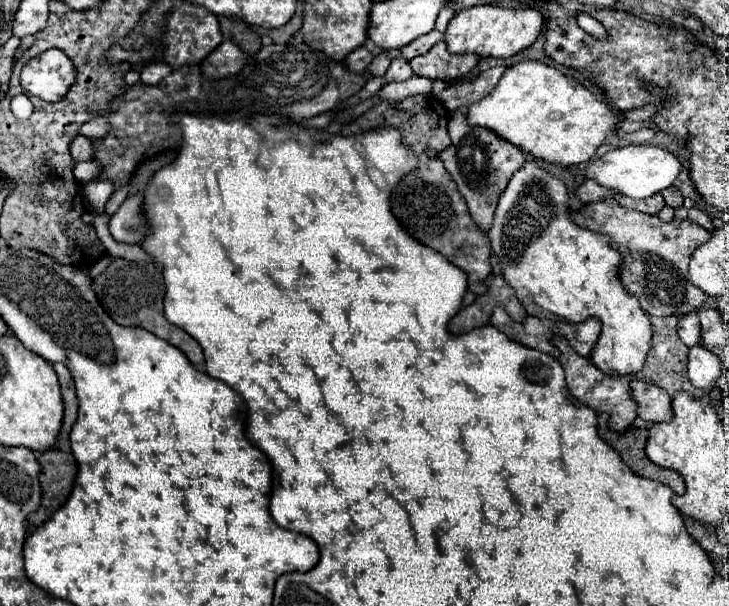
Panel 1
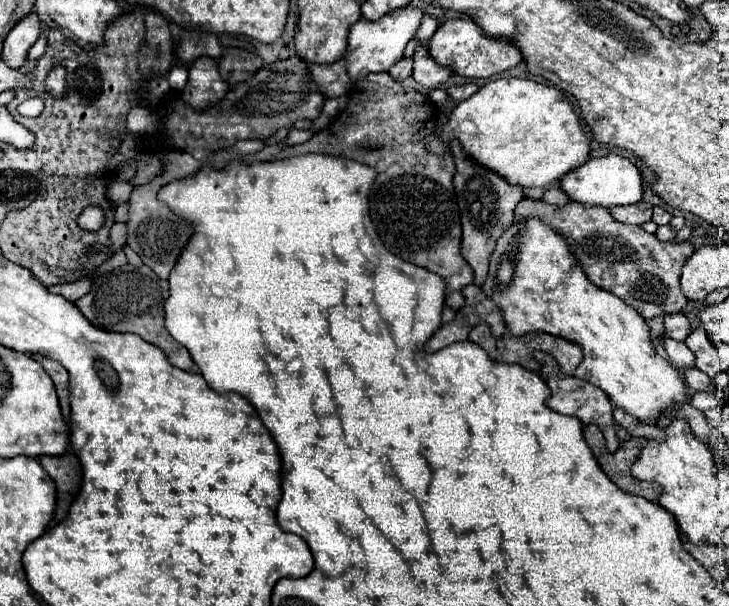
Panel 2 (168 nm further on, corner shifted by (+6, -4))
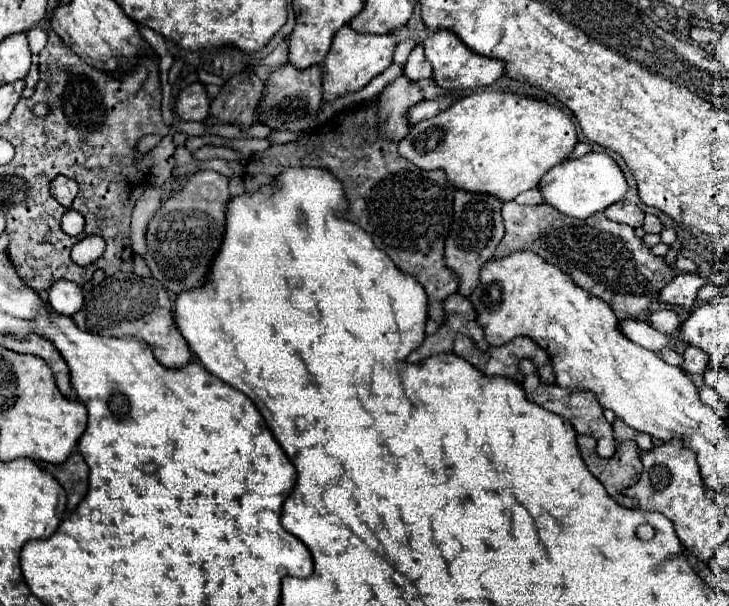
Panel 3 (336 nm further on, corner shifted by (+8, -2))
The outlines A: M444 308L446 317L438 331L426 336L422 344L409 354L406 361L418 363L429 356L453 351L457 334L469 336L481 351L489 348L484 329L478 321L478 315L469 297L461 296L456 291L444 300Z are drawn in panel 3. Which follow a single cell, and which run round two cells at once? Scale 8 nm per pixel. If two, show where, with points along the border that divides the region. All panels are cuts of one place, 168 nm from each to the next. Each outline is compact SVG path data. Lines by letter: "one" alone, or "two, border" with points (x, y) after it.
A: one

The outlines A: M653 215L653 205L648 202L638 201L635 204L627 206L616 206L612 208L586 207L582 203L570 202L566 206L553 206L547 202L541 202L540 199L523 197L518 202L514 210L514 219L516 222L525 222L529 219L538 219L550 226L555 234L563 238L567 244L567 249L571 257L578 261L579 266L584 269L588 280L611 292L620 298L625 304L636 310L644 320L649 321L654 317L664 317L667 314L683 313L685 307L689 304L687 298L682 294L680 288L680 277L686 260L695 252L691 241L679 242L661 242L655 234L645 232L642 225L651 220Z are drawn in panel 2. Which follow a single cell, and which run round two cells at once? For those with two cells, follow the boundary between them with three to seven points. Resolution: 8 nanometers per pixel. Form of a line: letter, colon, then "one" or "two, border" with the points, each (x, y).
A: two, border (610, 209), (608, 213), (615, 220), (641, 227)

